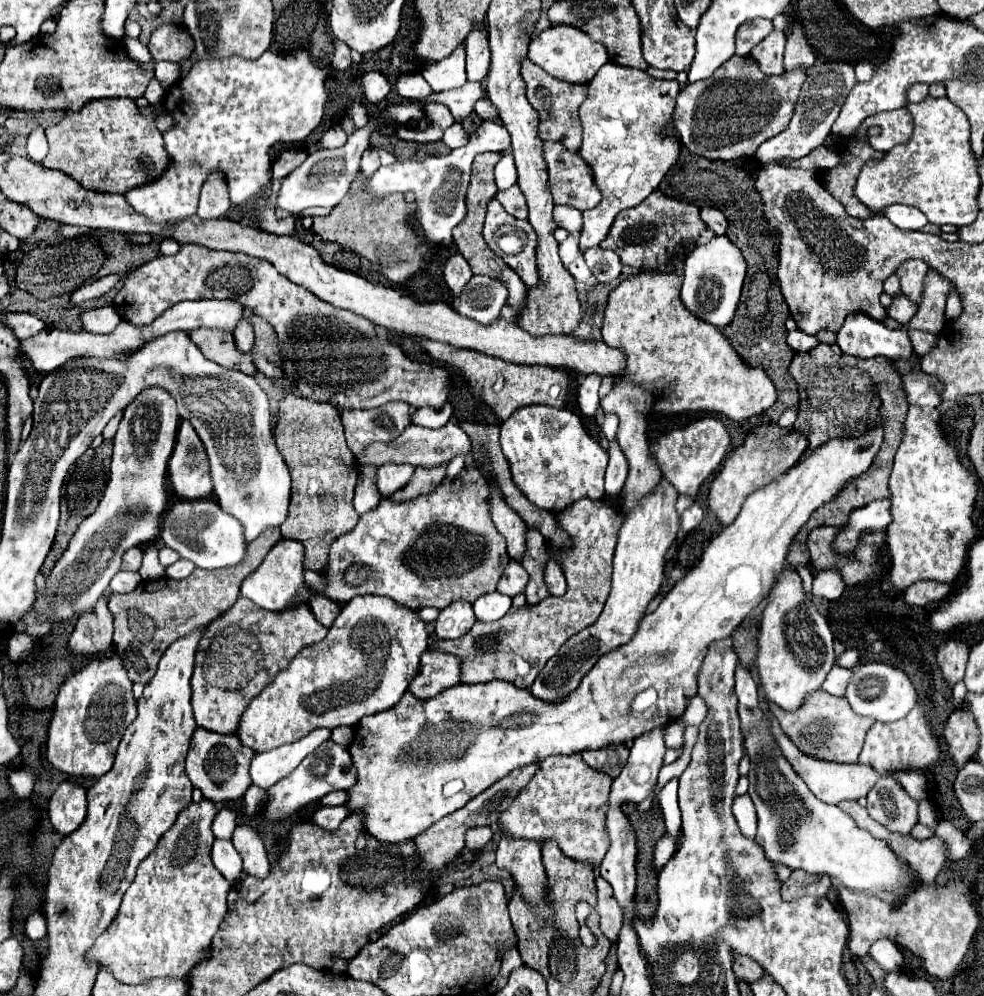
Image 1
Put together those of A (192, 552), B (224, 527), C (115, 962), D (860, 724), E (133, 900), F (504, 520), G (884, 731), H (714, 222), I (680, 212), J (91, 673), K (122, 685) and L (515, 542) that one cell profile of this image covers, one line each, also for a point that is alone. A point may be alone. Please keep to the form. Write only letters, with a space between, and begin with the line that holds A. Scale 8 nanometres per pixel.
A B
C E
D
F L
G
H
I
J K

